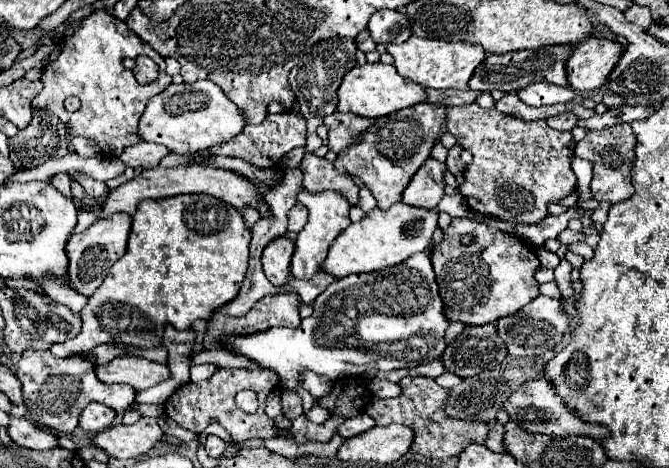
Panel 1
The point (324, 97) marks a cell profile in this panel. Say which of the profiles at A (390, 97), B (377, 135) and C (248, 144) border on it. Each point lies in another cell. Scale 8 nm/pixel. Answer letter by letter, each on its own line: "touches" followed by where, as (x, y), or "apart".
A: touches (339, 85)
B: apart
C: touches (306, 127)

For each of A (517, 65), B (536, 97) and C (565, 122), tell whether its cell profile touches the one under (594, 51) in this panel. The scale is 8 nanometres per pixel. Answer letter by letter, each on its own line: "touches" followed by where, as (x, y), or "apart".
A: touches (565, 67)
B: touches (573, 88)
C: apart

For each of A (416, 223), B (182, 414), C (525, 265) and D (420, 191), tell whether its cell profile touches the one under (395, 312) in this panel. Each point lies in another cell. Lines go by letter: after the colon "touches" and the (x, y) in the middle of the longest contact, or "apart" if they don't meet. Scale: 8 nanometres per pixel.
A: touches (382, 269)
B: touches (275, 372)
C: touches (437, 286)
D: apart

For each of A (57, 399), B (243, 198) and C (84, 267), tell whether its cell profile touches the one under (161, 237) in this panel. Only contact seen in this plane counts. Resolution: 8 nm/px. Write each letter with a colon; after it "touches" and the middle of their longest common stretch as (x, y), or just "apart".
A: touches (66, 357)
B: touches (187, 193)
C: touches (116, 260)

